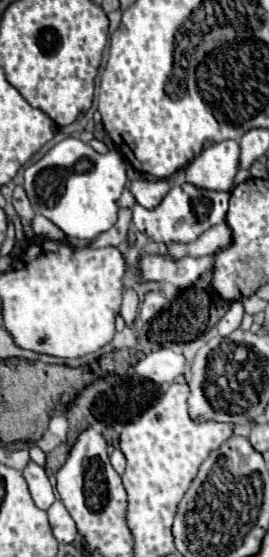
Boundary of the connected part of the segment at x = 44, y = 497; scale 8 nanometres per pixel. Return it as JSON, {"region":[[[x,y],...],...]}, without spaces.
{"region":[[[34,460],[28,462],[28,466],[22,470],[22,476],[30,488],[32,500],[40,510],[48,510],[54,502],[54,492],[50,486],[50,480],[46,478],[46,472],[42,466],[38,466]]]}

